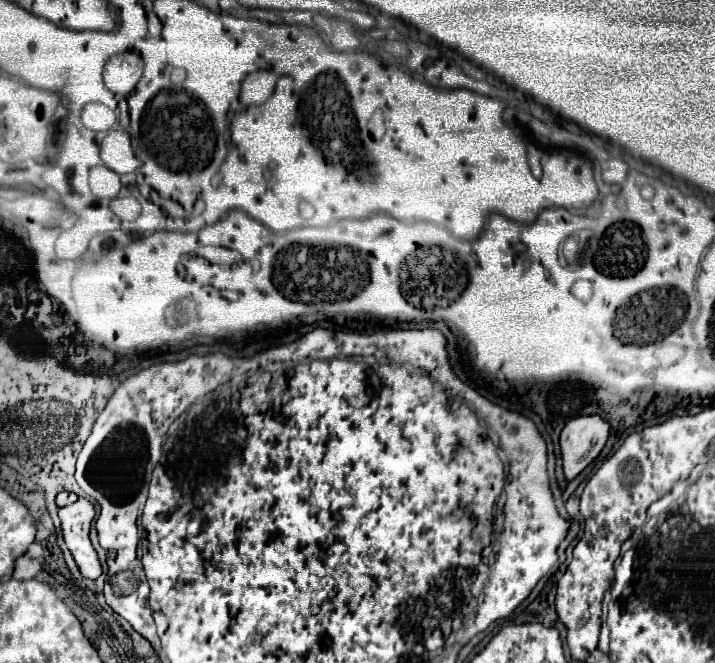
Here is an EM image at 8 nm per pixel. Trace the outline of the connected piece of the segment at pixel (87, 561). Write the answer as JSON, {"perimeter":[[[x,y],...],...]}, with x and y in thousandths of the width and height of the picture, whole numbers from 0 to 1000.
{"perimeter":[[[109,751],[103,760],[84,766],[81,778],[87,790],[87,811],[101,842],[106,845],[115,869],[134,875],[143,866],[143,854],[123,811],[126,787],[131,781],[131,763],[120,751]]]}

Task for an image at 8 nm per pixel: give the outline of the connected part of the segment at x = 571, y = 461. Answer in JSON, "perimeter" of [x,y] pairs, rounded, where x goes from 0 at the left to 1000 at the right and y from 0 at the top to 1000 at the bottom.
{"perimeter":[[[811,627],[797,633],[783,655],[786,700],[792,724],[803,724],[845,676],[850,664],[850,637],[839,627]]]}

